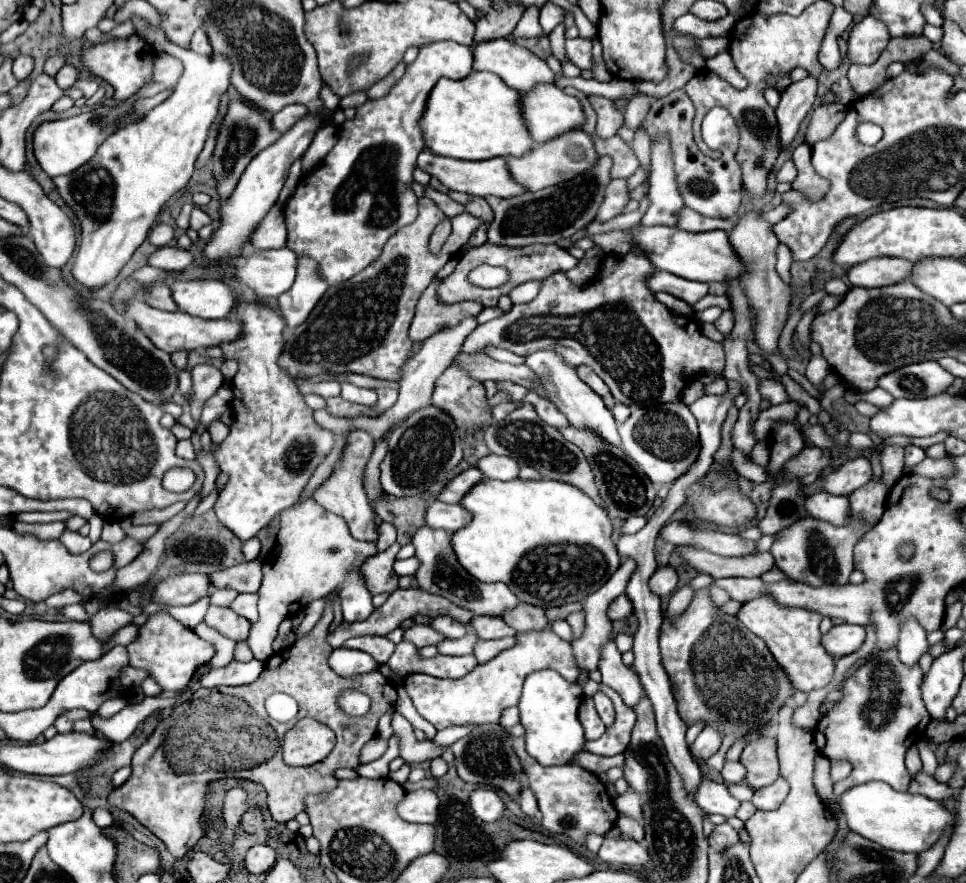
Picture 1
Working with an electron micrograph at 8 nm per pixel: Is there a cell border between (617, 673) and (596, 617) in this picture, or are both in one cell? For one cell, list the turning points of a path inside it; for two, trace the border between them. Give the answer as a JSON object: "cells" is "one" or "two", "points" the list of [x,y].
{"cells":"two","points":[[597,669],[597,665],[601,654],[601,647],[608,641],[610,634],[613,633]]}

